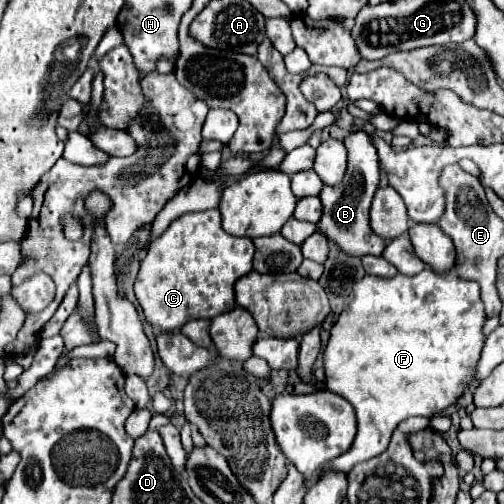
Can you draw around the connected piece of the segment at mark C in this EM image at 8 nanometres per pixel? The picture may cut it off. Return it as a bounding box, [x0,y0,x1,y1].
[134,209,252,331]

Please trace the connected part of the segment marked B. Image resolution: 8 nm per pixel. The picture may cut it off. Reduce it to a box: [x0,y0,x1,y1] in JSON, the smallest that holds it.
[316,131,386,257]

